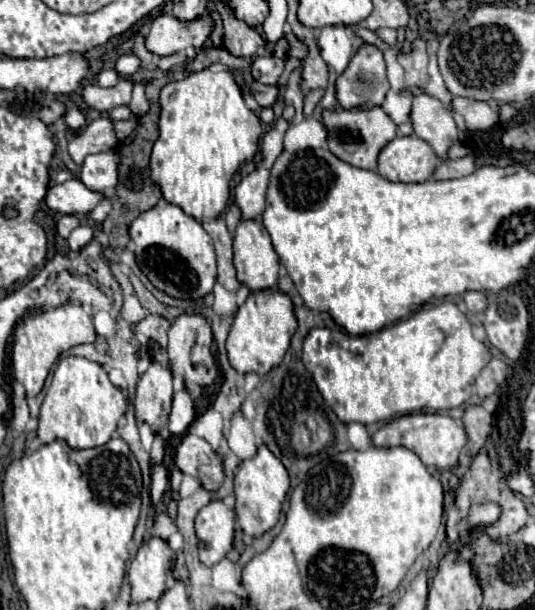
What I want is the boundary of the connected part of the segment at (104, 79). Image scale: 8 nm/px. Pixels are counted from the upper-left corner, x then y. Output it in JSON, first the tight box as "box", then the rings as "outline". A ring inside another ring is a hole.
{"box":[97,69,119,87],"outline":[[[105,69],[105,71],[101,71],[99,77],[97,77],[97,83],[99,83],[101,87],[113,87],[117,81],[119,81],[119,75],[117,75],[113,69]]]}

